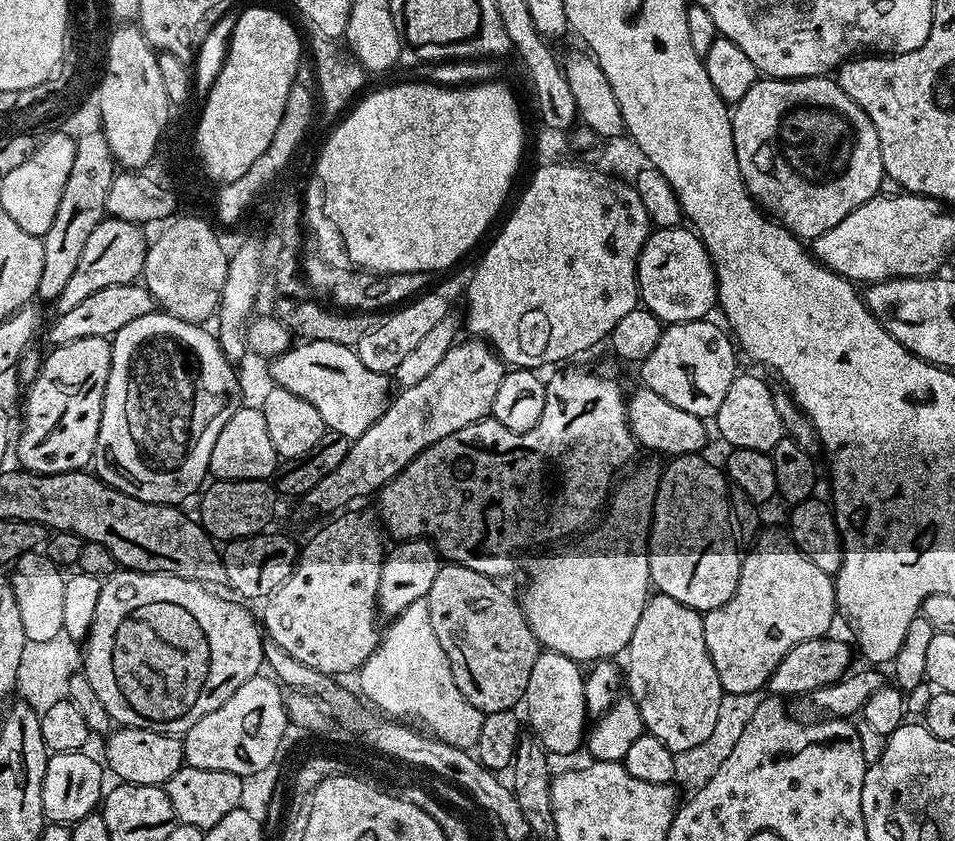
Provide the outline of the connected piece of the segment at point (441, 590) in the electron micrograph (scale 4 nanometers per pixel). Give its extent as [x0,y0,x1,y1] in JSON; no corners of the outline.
[426,562,542,714]

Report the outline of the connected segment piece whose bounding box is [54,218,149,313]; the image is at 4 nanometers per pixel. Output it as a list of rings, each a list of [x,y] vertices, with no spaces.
[[[104,218],[94,226],[93,233],[86,239],[82,254],[78,259],[77,269],[70,277],[70,282],[63,287],[54,301],[57,313],[65,312],[78,306],[78,302],[90,298],[90,294],[102,290],[105,286],[122,286],[135,284],[141,279],[143,262],[146,258],[149,241],[144,240],[141,225],[131,224],[125,220]]]

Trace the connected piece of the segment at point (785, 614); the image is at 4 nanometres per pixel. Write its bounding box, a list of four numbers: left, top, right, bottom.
[703,531,838,697]

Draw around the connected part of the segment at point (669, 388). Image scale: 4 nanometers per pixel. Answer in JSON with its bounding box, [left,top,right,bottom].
[638,318,738,418]

